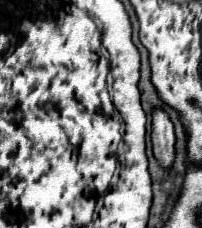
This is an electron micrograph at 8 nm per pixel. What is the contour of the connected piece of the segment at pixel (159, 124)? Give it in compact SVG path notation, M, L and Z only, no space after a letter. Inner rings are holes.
M160 107L152 109L152 145L154 145L154 157L164 167L172 165L174 159L174 125L168 117L168 113Z

